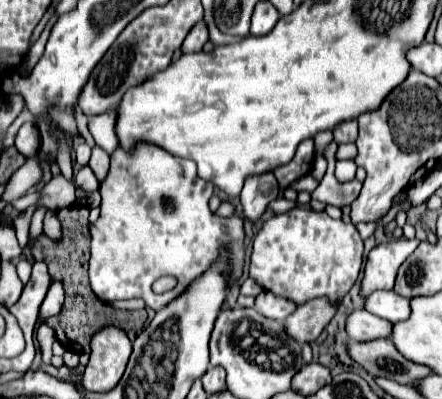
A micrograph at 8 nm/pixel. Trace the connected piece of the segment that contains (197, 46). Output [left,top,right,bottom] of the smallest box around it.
[181,22,209,54]

